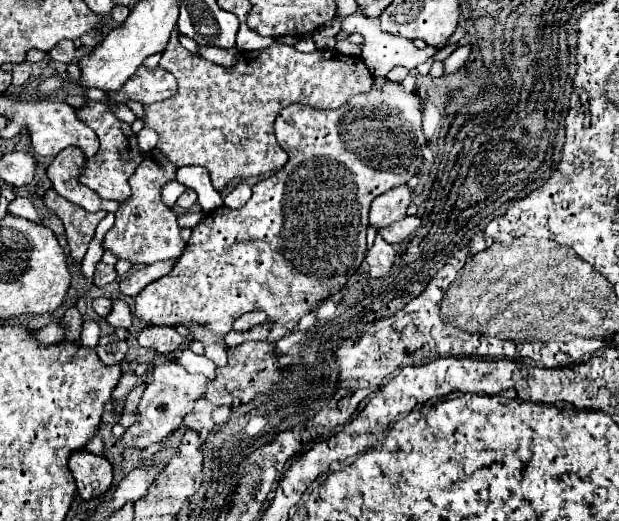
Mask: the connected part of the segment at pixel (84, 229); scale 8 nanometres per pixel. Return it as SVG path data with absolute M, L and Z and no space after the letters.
M52 189L46 191L44 203L46 203L48 209L52 209L62 219L64 229L66 229L66 237L68 237L72 259L76 263L80 263L82 257L84 257L84 253L86 253L86 249L88 249L88 243L94 237L96 225L106 217L106 211L88 213L82 207L70 203L70 201L64 201Z

